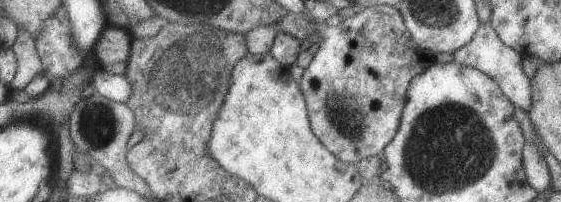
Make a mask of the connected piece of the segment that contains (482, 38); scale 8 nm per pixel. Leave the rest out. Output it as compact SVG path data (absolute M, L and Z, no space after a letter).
M489 22L480 23L473 37L452 53L453 60L457 63L467 67L477 68L480 72L492 77L492 80L500 87L500 90L512 103L512 106L523 108L527 112L531 103L531 80L524 74L521 65L521 55L509 46L506 46L498 38L498 35L492 30Z

